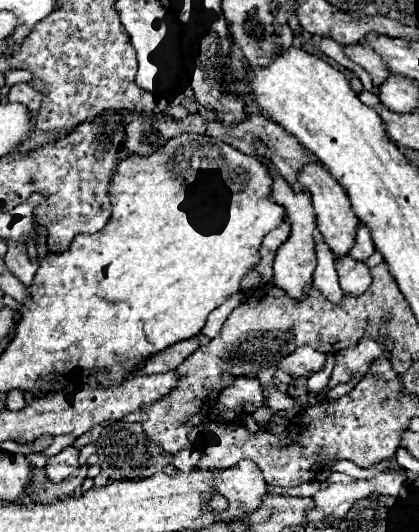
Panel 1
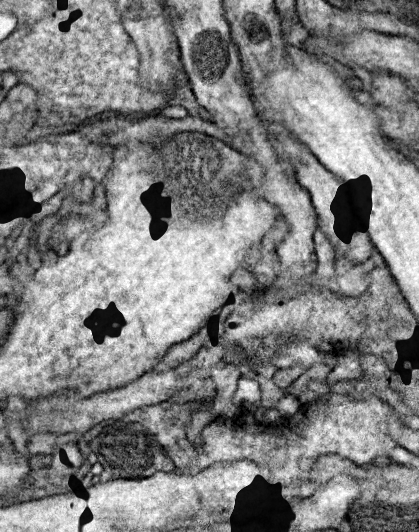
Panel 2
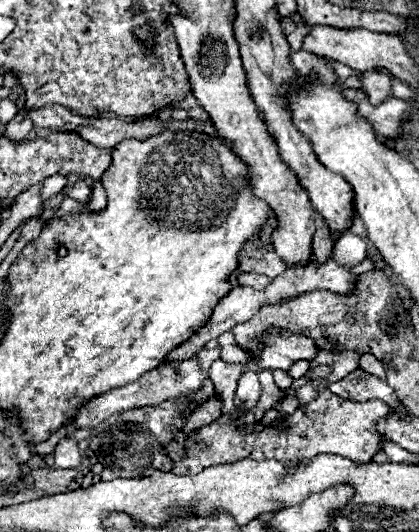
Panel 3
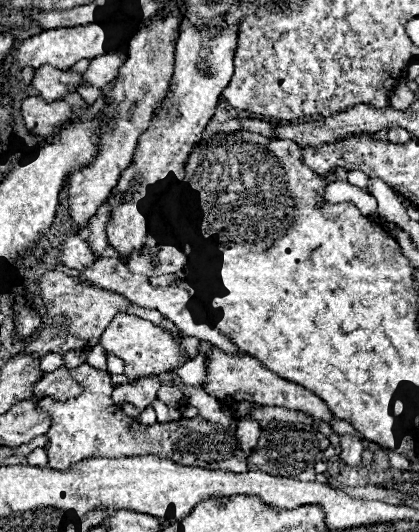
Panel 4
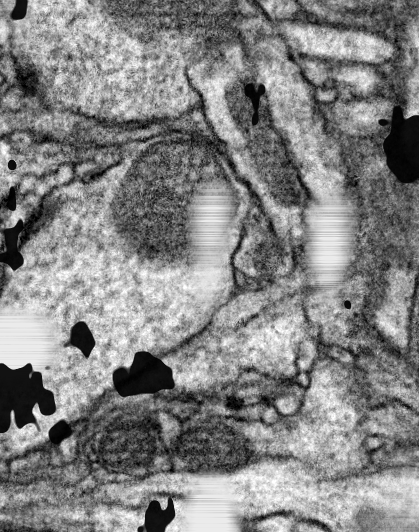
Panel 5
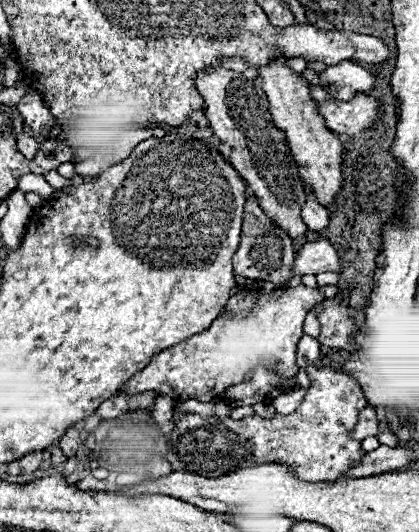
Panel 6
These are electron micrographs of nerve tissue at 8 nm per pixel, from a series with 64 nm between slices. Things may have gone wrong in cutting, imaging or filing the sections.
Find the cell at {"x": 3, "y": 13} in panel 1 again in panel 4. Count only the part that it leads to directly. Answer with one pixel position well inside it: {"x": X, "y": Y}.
{"x": 417, "y": 33}

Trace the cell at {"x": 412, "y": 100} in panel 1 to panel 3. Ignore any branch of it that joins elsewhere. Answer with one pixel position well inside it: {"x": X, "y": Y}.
{"x": 376, "y": 84}

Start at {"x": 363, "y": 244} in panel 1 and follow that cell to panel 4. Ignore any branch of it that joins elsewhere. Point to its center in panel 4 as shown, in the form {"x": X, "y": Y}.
{"x": 75, "y": 253}

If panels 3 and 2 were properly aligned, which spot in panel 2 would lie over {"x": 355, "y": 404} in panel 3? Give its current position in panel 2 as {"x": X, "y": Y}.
{"x": 355, "y": 404}

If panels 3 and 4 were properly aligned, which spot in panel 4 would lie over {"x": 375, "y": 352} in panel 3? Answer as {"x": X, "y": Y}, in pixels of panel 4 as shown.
{"x": 43, "y": 352}

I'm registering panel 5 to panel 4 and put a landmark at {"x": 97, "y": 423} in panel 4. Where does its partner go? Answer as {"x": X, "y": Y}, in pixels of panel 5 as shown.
{"x": 321, "y": 423}

